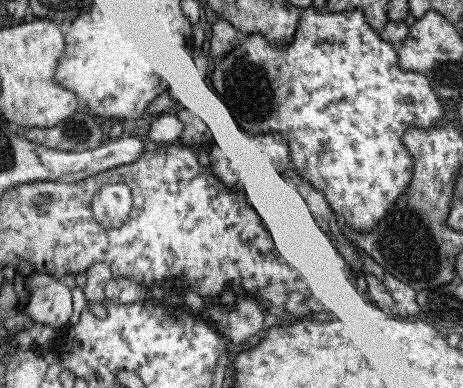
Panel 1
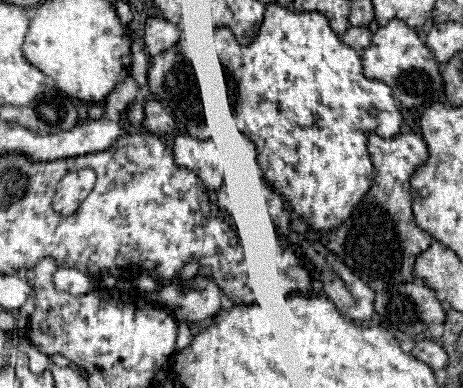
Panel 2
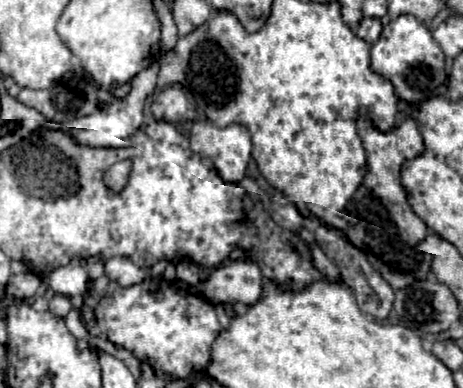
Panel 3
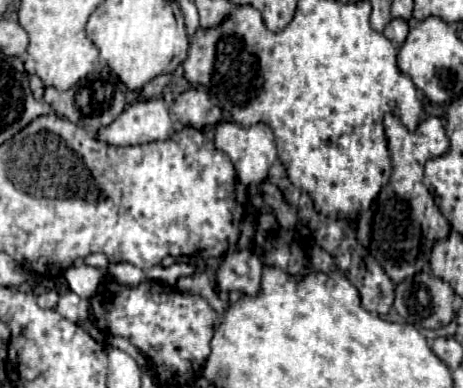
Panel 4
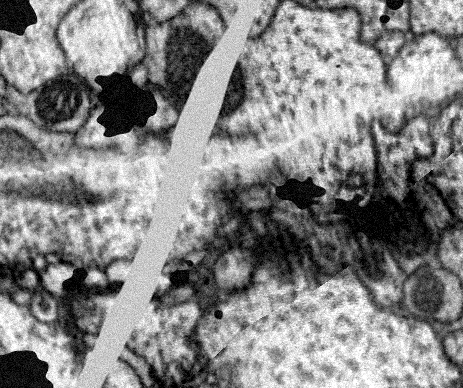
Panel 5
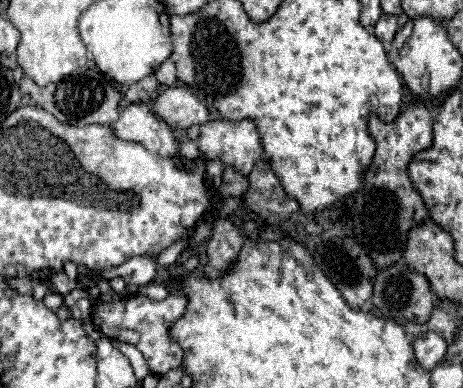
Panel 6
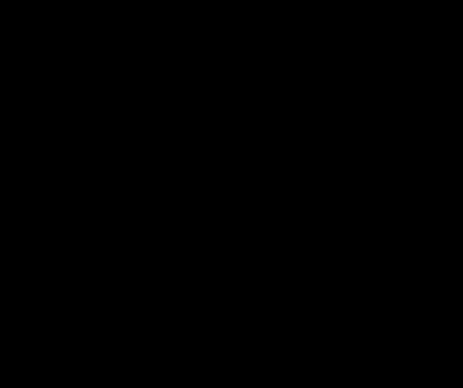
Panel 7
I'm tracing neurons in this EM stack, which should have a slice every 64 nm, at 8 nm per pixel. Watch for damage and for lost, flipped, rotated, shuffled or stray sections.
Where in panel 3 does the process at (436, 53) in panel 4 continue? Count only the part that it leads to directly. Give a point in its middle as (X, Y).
(406, 54)

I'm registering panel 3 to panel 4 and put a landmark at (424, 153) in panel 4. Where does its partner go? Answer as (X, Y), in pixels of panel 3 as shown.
(399, 151)

